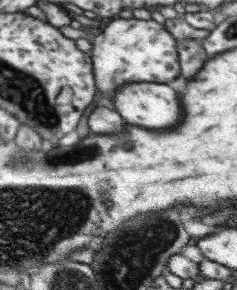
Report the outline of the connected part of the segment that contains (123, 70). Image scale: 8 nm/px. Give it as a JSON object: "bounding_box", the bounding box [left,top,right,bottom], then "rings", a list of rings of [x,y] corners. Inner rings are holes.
{"bounding_box":[87,19,180,106],"rings":[[[152,19],[111,20],[104,29],[95,32],[92,44],[87,44],[95,66],[95,85],[102,97],[101,105],[110,106],[110,100],[126,83],[168,83],[180,75],[178,45],[164,25]]]}

